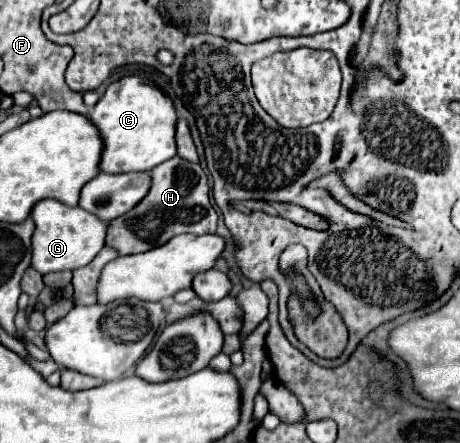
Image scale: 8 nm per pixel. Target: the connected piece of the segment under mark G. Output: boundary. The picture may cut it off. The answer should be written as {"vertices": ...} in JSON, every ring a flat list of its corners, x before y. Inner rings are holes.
{"vertices":[[40,200,34,204,30,218,36,224,32,234,32,268,42,276,86,266,104,248,106,224,80,206,66,206,58,200]]}

